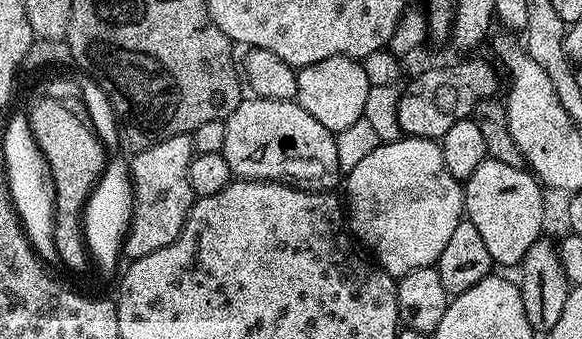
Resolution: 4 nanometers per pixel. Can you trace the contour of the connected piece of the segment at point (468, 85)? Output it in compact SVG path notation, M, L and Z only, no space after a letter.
M465 58L462 64L449 64L446 68L429 68L426 72L421 72L417 77L414 78L413 81L410 82L409 85L404 86L403 91L400 93L398 98L398 124L401 127L402 133L405 136L417 136L421 140L437 140L443 134L447 134L447 130L451 130L451 126L455 126L455 122L459 122L460 120L468 120L473 115L473 108L479 102L483 102L484 100L496 97L497 93L497 72L492 68L491 65L488 64L485 60L469 60L473 58Z

